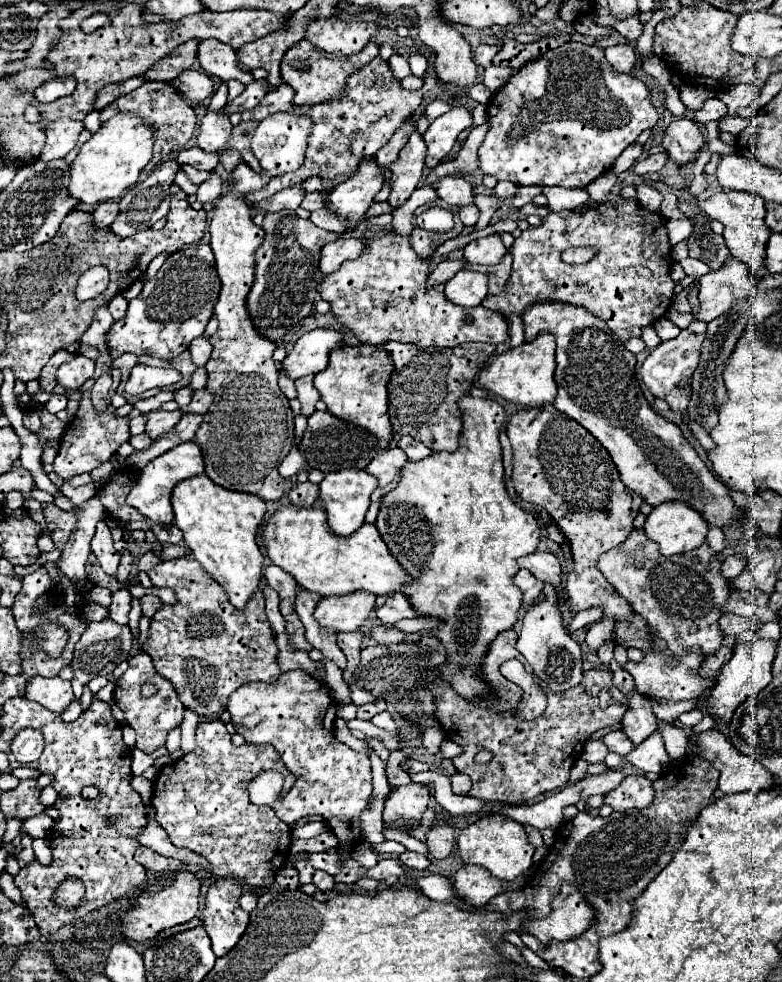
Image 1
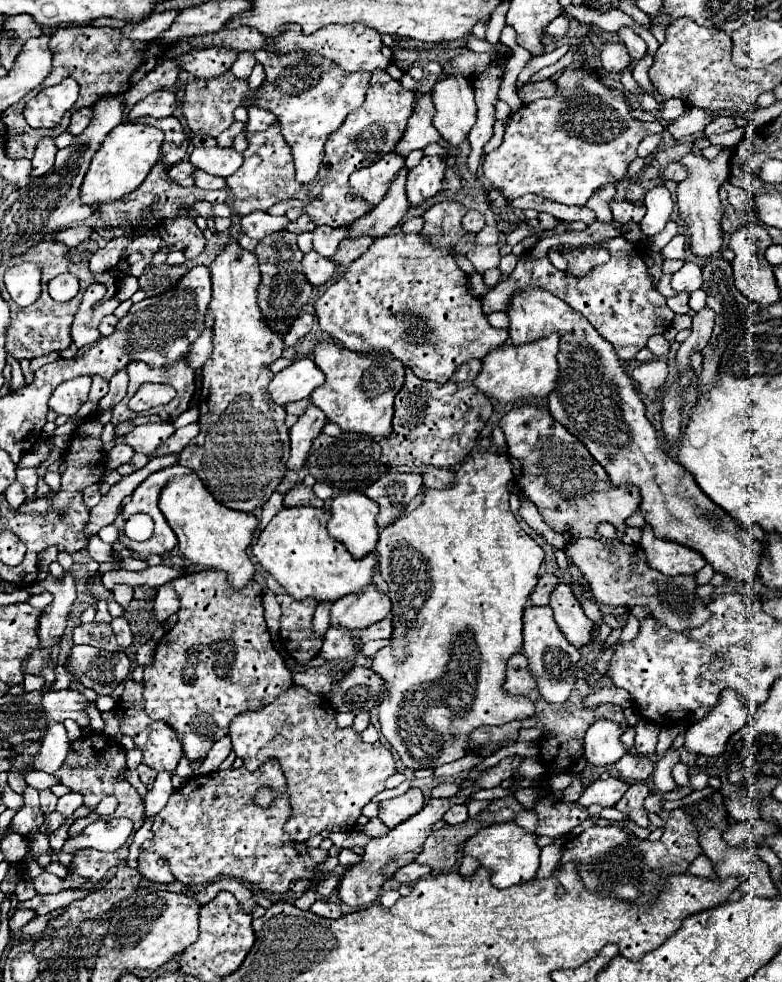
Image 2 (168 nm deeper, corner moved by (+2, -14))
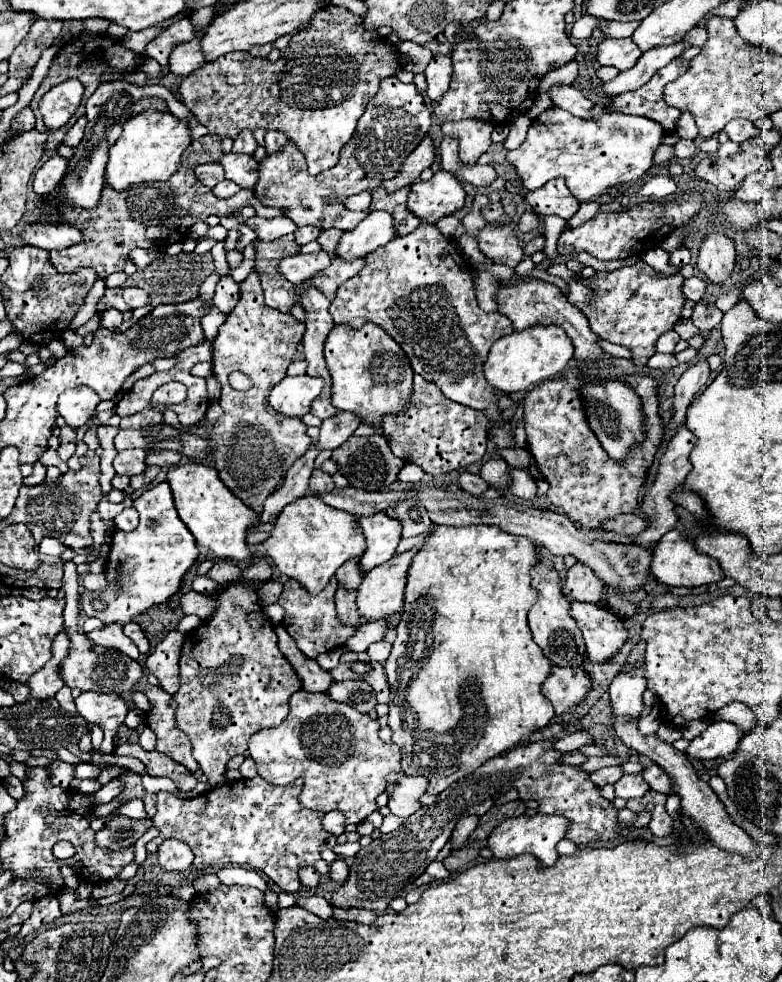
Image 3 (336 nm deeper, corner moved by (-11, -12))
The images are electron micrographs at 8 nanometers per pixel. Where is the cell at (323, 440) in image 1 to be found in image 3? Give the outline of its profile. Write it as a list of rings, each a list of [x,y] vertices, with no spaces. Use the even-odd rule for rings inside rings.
[[[374,433],[370,437],[354,437],[352,435],[350,441],[344,441],[344,445],[340,445],[338,449],[332,451],[330,459],[338,465],[338,471],[348,479],[348,483],[352,487],[368,489],[368,491],[388,489],[388,485],[392,485],[396,481],[398,471],[404,465],[404,461],[400,457],[392,455],[388,441],[378,433]]]

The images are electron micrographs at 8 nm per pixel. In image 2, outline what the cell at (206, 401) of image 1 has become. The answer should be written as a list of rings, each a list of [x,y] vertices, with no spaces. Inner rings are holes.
[[[191,423],[183,429],[177,429],[171,439],[167,439],[161,447],[155,449],[155,453],[151,457],[159,457],[159,455],[169,455],[169,453],[181,453],[181,449],[191,441],[195,439],[195,435],[199,433],[199,423]]]

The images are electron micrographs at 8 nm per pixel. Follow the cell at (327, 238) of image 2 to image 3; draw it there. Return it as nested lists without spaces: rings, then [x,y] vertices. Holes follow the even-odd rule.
[[[324,229],[320,233],[320,237],[318,237],[318,243],[322,245],[322,249],[326,253],[334,255],[336,253],[336,245],[338,245],[338,241],[340,241],[342,235],[344,235],[344,231],[340,231],[340,229]]]

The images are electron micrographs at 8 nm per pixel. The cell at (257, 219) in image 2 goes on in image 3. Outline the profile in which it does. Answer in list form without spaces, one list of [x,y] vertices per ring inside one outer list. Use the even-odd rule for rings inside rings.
[[[254,215],[254,217],[246,219],[246,225],[256,231],[260,241],[274,241],[282,235],[288,235],[288,233],[296,231],[296,223],[290,221],[290,217],[286,217],[286,215],[272,217],[272,219],[264,219],[264,217]]]

